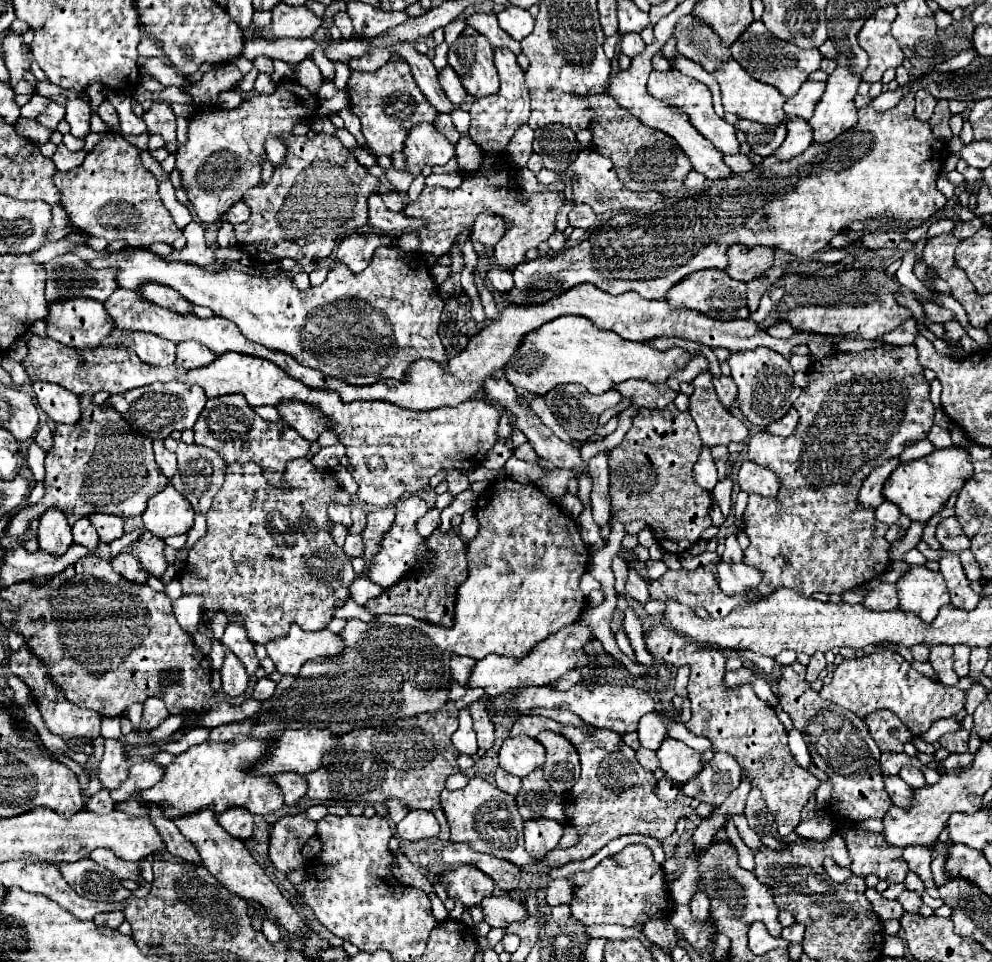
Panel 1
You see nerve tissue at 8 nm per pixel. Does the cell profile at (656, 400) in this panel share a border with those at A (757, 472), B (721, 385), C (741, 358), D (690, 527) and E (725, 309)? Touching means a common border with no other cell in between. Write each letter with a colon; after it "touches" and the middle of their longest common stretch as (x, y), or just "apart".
A: apart
B: apart
C: apart
D: touches (657, 408)
E: apart

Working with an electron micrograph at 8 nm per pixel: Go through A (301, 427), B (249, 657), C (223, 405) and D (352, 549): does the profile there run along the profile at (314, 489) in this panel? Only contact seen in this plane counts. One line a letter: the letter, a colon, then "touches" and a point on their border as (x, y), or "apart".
A: apart
B: touches (243, 625)
C: touches (264, 473)
D: touches (345, 553)

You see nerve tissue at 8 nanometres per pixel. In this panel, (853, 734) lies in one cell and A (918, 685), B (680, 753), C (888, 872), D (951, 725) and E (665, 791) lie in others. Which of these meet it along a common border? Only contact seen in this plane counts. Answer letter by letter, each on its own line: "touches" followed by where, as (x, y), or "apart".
A: touches (840, 706)
B: apart
C: touches (845, 819)
D: apart
E: apart

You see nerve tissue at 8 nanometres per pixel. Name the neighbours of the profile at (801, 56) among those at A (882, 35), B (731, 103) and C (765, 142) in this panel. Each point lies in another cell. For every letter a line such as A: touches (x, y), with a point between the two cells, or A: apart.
A: apart
B: touches (757, 79)
C: apart

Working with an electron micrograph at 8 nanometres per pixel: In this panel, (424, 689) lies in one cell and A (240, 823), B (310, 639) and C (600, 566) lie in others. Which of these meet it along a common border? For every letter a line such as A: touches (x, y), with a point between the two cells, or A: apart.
A: touches (237, 806)
B: touches (314, 659)
C: touches (588, 562)

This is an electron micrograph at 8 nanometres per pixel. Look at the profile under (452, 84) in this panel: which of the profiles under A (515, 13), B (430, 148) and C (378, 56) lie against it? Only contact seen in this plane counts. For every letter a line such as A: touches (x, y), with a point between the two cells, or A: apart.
A: apart
B: apart
C: apart

